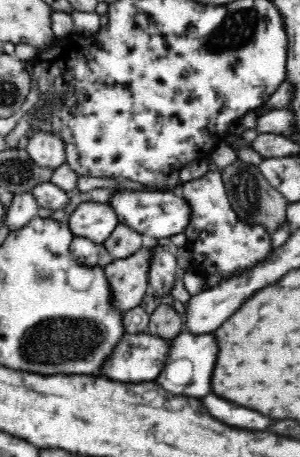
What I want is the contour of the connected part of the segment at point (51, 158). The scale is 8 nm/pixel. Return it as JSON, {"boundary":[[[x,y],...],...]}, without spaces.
{"boundary":[[[34,132],[26,150],[38,166],[54,170],[65,163],[65,144],[55,132]]]}

